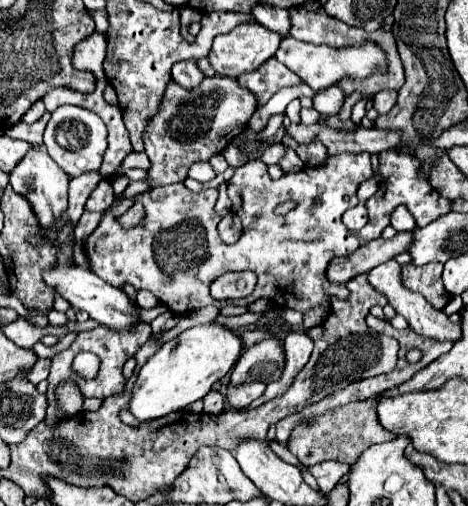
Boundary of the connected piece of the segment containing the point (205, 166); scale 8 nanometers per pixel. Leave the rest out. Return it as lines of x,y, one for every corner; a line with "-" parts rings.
195,162
189,166
189,178
197,180
197,182
209,182
213,180
217,174
213,170
213,166
209,166
209,162

